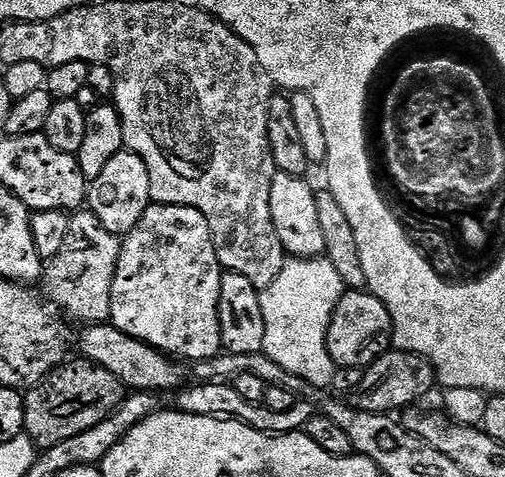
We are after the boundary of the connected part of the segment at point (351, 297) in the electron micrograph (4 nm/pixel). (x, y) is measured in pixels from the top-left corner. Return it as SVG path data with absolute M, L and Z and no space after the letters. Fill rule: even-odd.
M366 289L344 290L341 301L337 301L337 309L333 309L327 334L327 348L336 368L366 369L377 362L386 351L392 350L392 347L389 309L385 309L383 302Z

